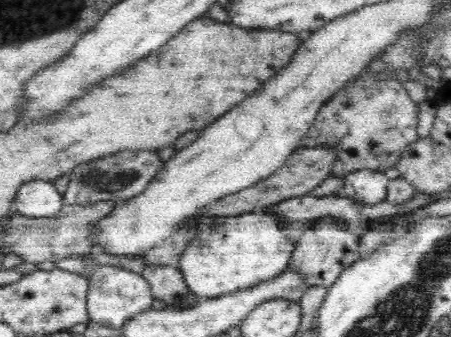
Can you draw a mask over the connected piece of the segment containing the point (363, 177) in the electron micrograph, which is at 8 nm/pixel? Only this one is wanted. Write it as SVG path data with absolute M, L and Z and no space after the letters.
M357 170L344 178L338 194L355 203L374 206L386 200L389 182L391 179L382 171Z

